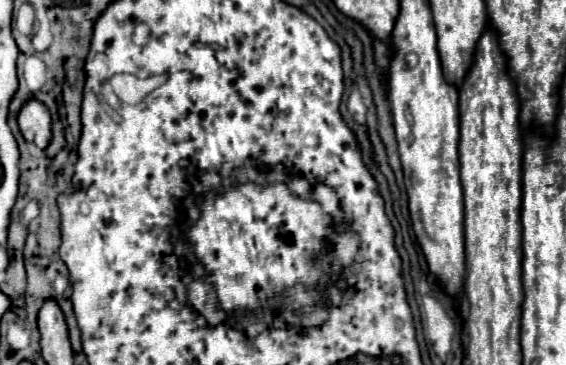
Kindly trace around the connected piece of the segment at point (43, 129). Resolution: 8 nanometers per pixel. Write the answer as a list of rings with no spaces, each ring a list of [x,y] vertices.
[[[34,98],[28,100],[18,114],[18,126],[26,142],[36,144],[40,150],[44,150],[52,140],[52,120],[48,116],[48,108]]]

